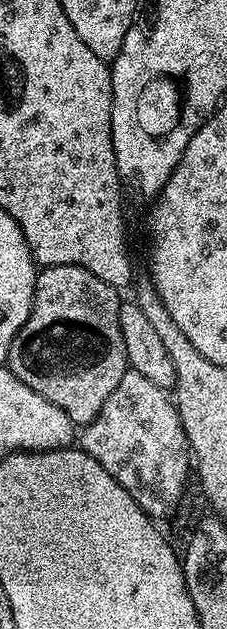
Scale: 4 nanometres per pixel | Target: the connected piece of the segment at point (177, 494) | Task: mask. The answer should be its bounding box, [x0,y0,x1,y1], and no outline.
[81,369,193,517]

